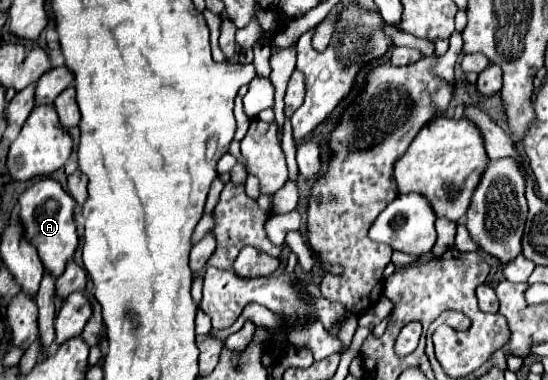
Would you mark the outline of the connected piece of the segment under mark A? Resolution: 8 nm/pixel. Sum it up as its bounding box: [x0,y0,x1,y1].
[20,178,78,278]

